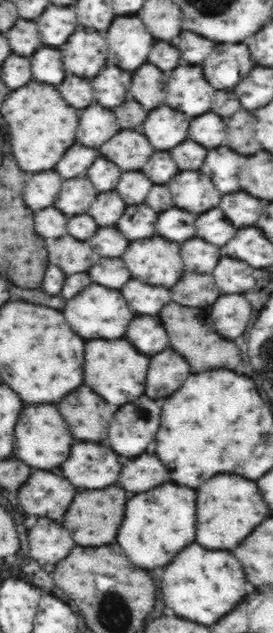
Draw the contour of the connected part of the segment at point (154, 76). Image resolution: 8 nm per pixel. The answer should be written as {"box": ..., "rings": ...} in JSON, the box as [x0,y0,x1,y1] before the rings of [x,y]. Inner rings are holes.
{"box":[129,64,165,110],"rings":[[[143,64],[139,70],[133,72],[129,94],[145,108],[153,110],[165,104],[165,80],[163,72],[153,64]]]}

